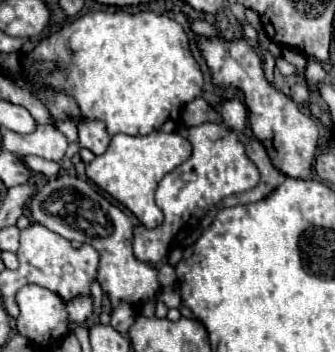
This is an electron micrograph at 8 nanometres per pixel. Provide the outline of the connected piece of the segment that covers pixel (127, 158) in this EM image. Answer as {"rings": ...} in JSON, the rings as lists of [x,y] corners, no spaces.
{"rings":[[[152,132],[146,136],[128,136],[128,134],[116,134],[110,140],[110,146],[104,154],[96,156],[86,166],[86,176],[98,184],[102,190],[106,190],[112,198],[122,202],[146,228],[156,228],[162,224],[164,214],[154,202],[154,192],[158,182],[172,172],[176,166],[180,166],[184,160],[188,160],[192,154],[190,142],[172,132]]]}

